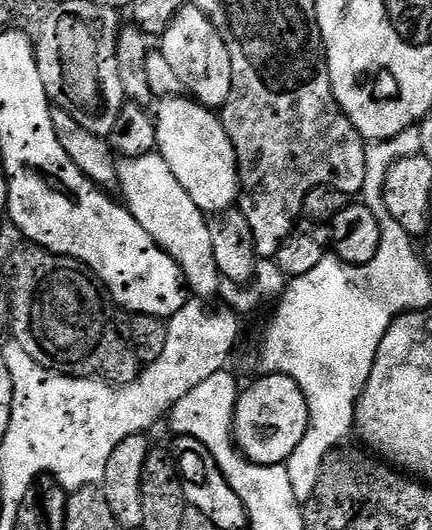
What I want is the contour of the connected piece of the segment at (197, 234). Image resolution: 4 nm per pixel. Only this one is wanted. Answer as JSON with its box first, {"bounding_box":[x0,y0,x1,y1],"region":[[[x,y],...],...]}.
{"bounding_box":[118,152,222,300],"region":[[[159,152],[138,158],[125,158],[119,163],[118,190],[124,193],[128,210],[150,232],[159,246],[180,265],[187,289],[197,299],[212,300],[220,290],[222,275],[218,260],[214,260],[214,243],[210,240],[209,219],[204,211],[190,200],[190,192],[178,184],[178,176],[170,172],[170,164]]]}

